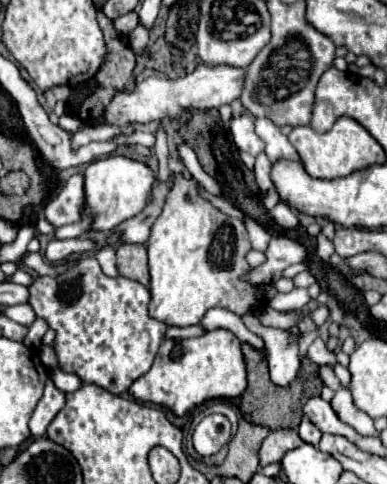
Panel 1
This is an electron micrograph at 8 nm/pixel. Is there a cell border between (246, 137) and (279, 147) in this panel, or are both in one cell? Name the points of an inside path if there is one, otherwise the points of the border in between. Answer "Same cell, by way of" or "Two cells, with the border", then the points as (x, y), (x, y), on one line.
Two cells, with the border (255, 117), (255, 131), (256, 134), (258, 134), (258, 136), (265, 143), (264, 151)

